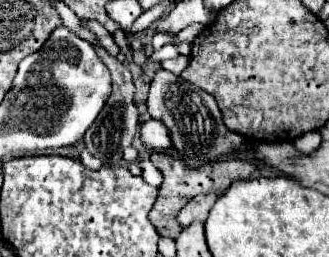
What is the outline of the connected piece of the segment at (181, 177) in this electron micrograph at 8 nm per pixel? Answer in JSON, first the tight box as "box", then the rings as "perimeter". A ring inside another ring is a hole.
{"box":[149,153,257,239],"perimeter":[[[151,153],[151,161],[163,173],[163,185],[159,187],[159,197],[149,213],[149,219],[155,225],[159,235],[171,237],[171,239],[177,239],[181,233],[181,227],[175,221],[175,215],[179,213],[181,207],[187,205],[189,199],[193,199],[199,193],[223,193],[231,185],[231,181],[249,179],[253,175],[253,171],[257,169],[251,161],[241,161],[241,159],[217,161],[217,163],[207,163],[199,169],[189,169],[181,159],[175,159],[175,157],[165,155],[165,153]]]}

